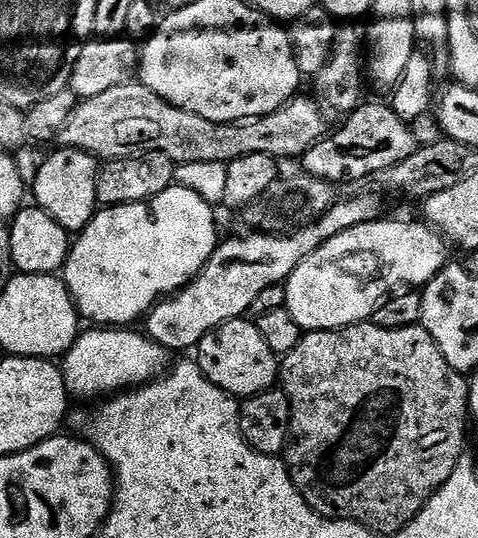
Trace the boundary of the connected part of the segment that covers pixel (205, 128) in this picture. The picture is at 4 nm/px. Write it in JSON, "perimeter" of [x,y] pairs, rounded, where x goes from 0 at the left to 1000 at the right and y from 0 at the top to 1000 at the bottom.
{"perimeter":[[[272,152],[163,191],[123,251],[123,264],[130,273],[172,279],[228,301],[314,283],[341,284],[372,307],[412,301],[479,307],[525,286],[617,297],[680,257],[688,242],[678,203],[661,184],[655,186],[621,178],[550,219],[490,230],[446,229],[356,195],[299,154]]]}

